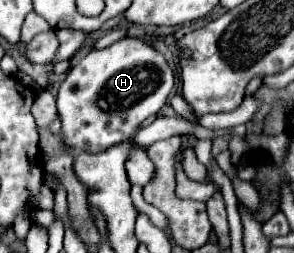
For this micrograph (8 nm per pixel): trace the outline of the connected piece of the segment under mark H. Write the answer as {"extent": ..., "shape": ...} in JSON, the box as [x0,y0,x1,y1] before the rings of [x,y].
{"extent":[57,36,175,152],"shape":[[[125,36],[103,50],[91,50],[59,86],[57,110],[65,144],[97,152],[133,138],[137,126],[161,110],[173,86],[175,74],[165,56],[141,38]]]}

